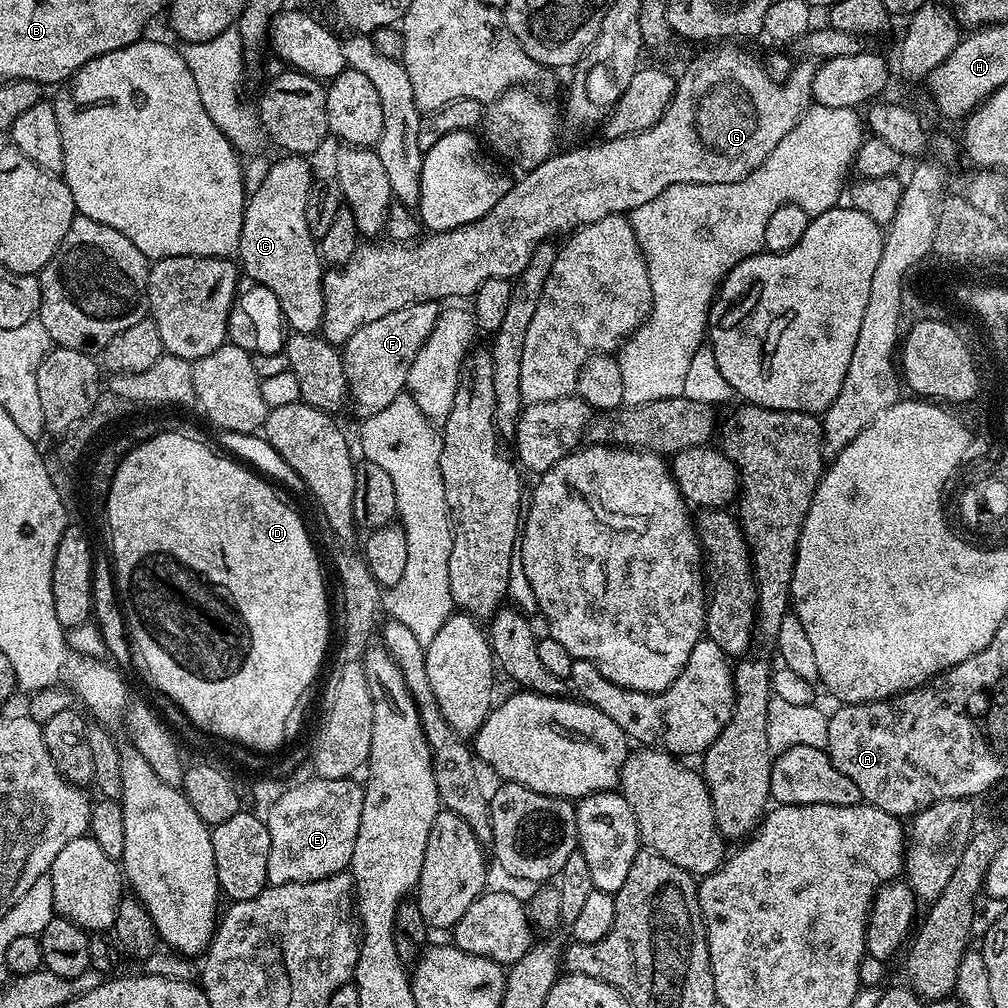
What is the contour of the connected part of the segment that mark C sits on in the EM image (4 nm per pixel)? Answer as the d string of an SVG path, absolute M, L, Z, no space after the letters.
M284 154L281 157L281 160L276 160L269 166L268 173L261 178L260 185L256 188L256 193L247 197L238 249L241 260L239 263L242 265L243 275L245 272L249 276L249 281L266 286L266 290L271 290L274 298L278 298L278 306L282 306L287 327L292 332L316 334L321 331L324 323L324 288L318 244L312 239L306 226L306 198L314 187L312 168L304 161L307 159L303 155Z

